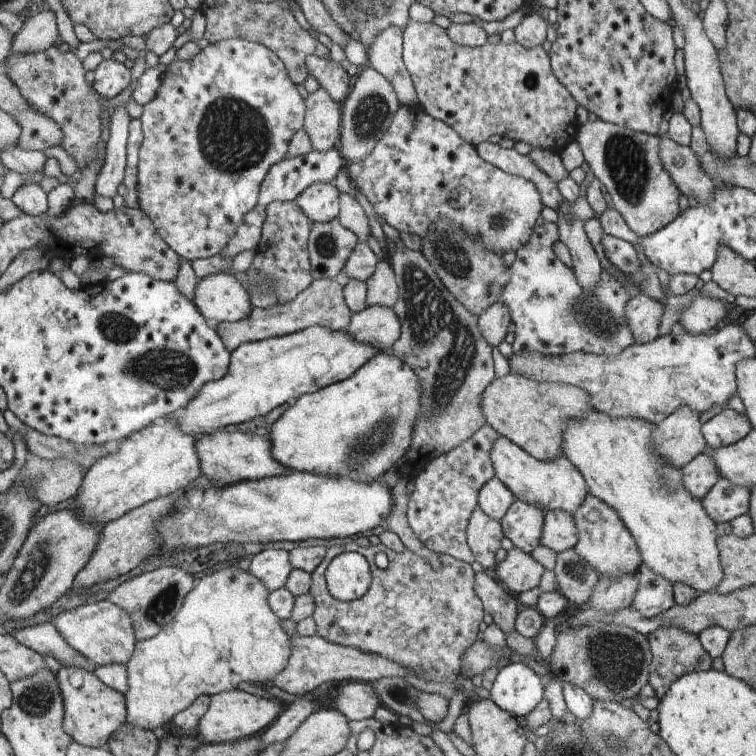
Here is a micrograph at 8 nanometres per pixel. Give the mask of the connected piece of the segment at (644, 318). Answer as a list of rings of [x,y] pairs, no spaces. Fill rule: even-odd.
[[[639,293],[626,304],[626,324],[634,334],[634,343],[649,343],[658,338],[658,326],[662,324],[662,301]]]

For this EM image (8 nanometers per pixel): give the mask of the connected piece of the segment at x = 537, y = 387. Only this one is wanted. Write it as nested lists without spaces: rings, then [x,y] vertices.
[[[512,371],[489,384],[482,396],[481,407],[485,420],[496,432],[521,445],[538,460],[556,460],[562,456],[562,434],[566,424],[593,410],[587,390],[564,383],[536,382]]]

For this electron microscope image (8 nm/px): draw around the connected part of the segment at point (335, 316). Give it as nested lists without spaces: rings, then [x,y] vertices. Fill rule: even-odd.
[[[332,278],[313,280],[306,290],[298,293],[298,296],[286,304],[274,304],[270,308],[256,308],[250,315],[238,322],[213,323],[218,336],[222,342],[232,352],[243,344],[258,342],[269,338],[281,337],[298,331],[305,330],[305,327],[326,326],[330,330],[342,330],[348,328],[350,324],[350,310],[344,304],[344,288],[334,282]]]

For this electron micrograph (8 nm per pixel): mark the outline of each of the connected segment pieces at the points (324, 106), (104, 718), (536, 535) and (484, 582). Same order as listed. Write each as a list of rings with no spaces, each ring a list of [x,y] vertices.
[[[324,89],[306,98],[306,124],[313,150],[326,152],[334,148],[334,136],[340,130],[340,106]]]
[[[62,668],[56,673],[58,688],[65,704],[62,728],[78,744],[89,747],[107,747],[109,739],[122,724],[127,723],[125,696],[108,688],[94,672],[84,672],[80,668]]]
[[[516,500],[502,518],[502,528],[505,528],[506,538],[514,547],[524,552],[532,552],[541,544],[542,527],[545,511],[540,506]]]
[[[484,571],[477,574],[474,584],[477,585],[477,594],[485,601],[486,612],[492,616],[493,622],[498,624],[506,636],[510,634],[514,630],[514,620],[518,614],[516,600]]]

